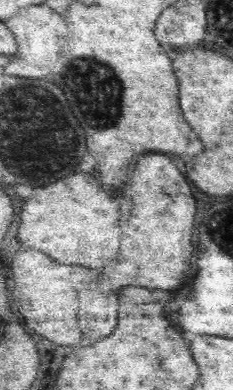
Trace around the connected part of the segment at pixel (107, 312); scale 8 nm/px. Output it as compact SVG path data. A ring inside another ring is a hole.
M150 154L150 156L144 156L142 160L138 160L136 162L136 168L134 168L134 174L132 174L132 180L128 182L128 186L126 186L126 194L122 194L122 198L118 198L118 202L120 202L120 230L122 230L122 248L120 248L120 252L118 252L118 258L112 262L112 266L108 266L108 268L104 268L104 274L100 274L100 276L96 276L90 284L86 284L86 288L82 288L82 300L80 300L80 314L78 314L78 320L80 320L80 328L82 328L82 344L84 346L90 346L90 344L94 344L96 340L100 340L100 338L104 338L104 336L110 336L112 332L114 332L114 328L116 328L116 324L118 324L118 292L120 292L120 288L124 288L124 286L144 286L144 288L150 288L150 290L156 290L156 288L160 288L160 290L172 290L172 288L176 288L176 286L180 286L182 284L182 280L184 280L184 276L186 276L186 272L188 272L188 268L190 268L190 264L188 264L188 260L190 260L190 256L192 256L192 234L194 234L194 218L196 218L196 198L192 196L192 192L190 192L190 184L186 182L186 178L182 176L182 172L174 166L174 162L168 158L168 156L162 156L162 154Z

